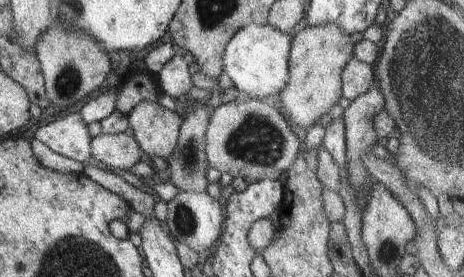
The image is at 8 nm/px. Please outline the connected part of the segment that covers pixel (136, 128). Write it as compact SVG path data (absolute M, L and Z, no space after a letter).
M141 101L130 111L128 119L143 152L167 160L177 147L183 117L159 102Z

